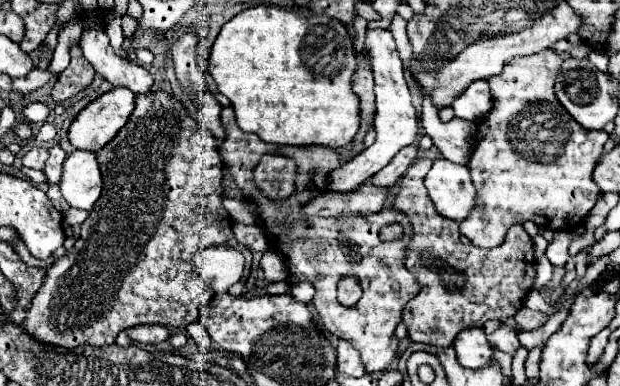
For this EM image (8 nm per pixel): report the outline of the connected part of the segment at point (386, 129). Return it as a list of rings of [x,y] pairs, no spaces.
[[[367,28],[365,34],[365,52],[371,56],[371,70],[375,76],[375,96],[377,96],[377,112],[375,112],[375,132],[377,140],[373,146],[365,148],[359,156],[335,168],[327,182],[327,192],[351,194],[351,190],[365,184],[371,176],[375,176],[383,166],[391,162],[391,158],[405,146],[413,144],[417,138],[417,116],[411,104],[409,86],[403,76],[403,62],[399,58],[393,34],[383,28]]]

